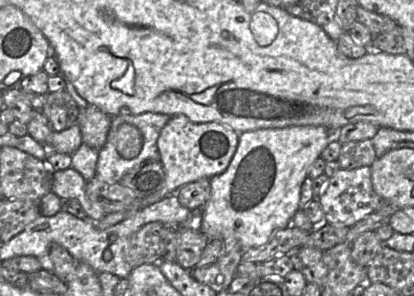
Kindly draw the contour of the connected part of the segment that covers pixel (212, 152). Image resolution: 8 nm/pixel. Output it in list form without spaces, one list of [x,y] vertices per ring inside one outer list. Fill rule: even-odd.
[[[183,115],[171,116],[170,120],[161,130],[157,139],[160,161],[165,172],[165,186],[139,202],[140,209],[107,214],[99,221],[94,221],[99,230],[118,224],[150,205],[156,204],[176,192],[184,185],[198,181],[202,178],[212,178],[223,173],[238,146],[239,133],[216,122],[194,123]]]

